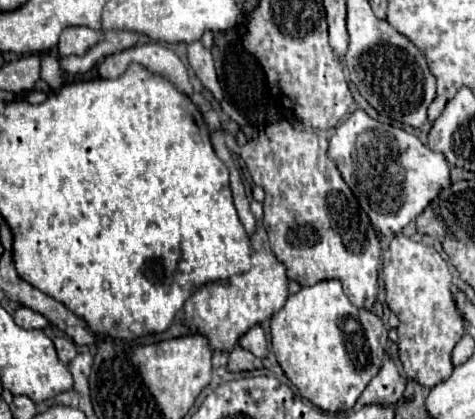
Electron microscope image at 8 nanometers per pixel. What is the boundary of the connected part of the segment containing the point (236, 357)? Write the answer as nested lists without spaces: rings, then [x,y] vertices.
[[[235,346],[229,354],[229,364],[227,364],[227,370],[229,372],[243,372],[243,370],[255,370],[257,368],[257,358],[247,352],[245,348],[241,346]]]

